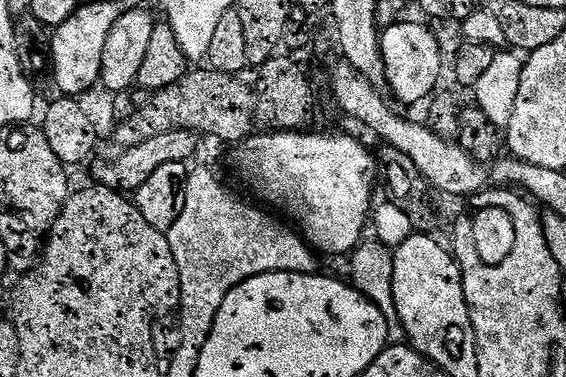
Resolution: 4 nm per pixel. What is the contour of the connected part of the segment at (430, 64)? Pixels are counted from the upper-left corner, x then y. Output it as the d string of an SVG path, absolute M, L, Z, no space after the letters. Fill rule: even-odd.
M398 21L384 28L381 35L381 51L386 65L388 90L393 91L392 98L401 103L417 103L420 99L428 100L438 90L437 82L441 79L441 43L433 36L433 31L424 22L405 23Z

